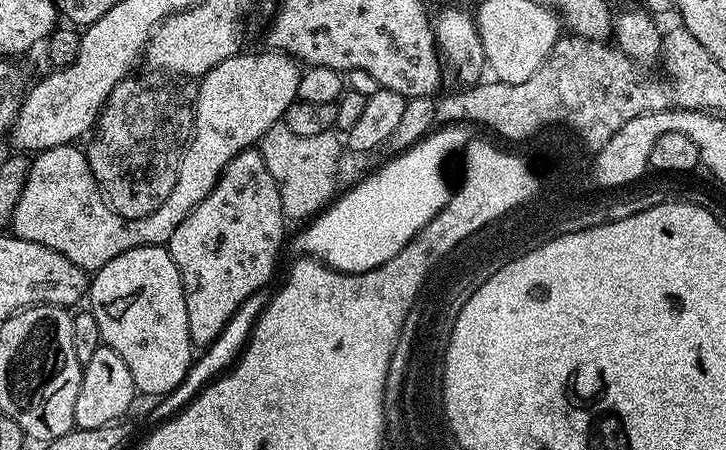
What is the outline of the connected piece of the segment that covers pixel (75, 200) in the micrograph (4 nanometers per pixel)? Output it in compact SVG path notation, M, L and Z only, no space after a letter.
M241 51L226 58L226 62L218 62L214 70L199 77L192 139L184 149L184 157L178 166L178 178L174 182L174 190L170 190L170 198L166 198L166 202L162 202L162 206L158 206L154 214L146 214L146 218L122 218L117 212L112 212L108 203L100 197L100 191L94 182L94 174L88 165L87 155L81 149L79 152L75 143L63 144L45 152L35 153L34 159L29 163L26 186L22 186L18 206L14 206L10 225L11 235L26 242L38 242L54 250L59 256L70 258L74 266L89 274L95 274L99 268L106 266L106 262L110 262L110 258L118 258L118 254L126 250L134 250L138 246L167 245L170 234L174 234L174 230L178 230L178 226L186 222L190 210L194 210L194 206L198 206L198 202L205 200L210 190L214 190L225 166L238 153L259 145L266 132L283 121L286 110L299 97L301 65L284 52L263 51Z

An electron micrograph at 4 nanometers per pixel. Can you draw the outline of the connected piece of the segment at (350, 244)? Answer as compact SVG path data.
M467 123L446 124L430 131L413 148L407 148L404 152L393 155L389 164L382 165L373 176L366 177L357 188L350 189L340 201L337 199L329 203L308 224L313 223L308 228L312 236L300 232L293 240L291 237L290 244L305 257L322 260L328 267L337 268L340 272L365 272L382 266L390 258L394 258L398 250L405 248L424 229L426 222L434 218L434 214L444 209L450 195L448 167L451 166L452 159L455 156L457 159L468 147L468 142L473 136L473 129Z

